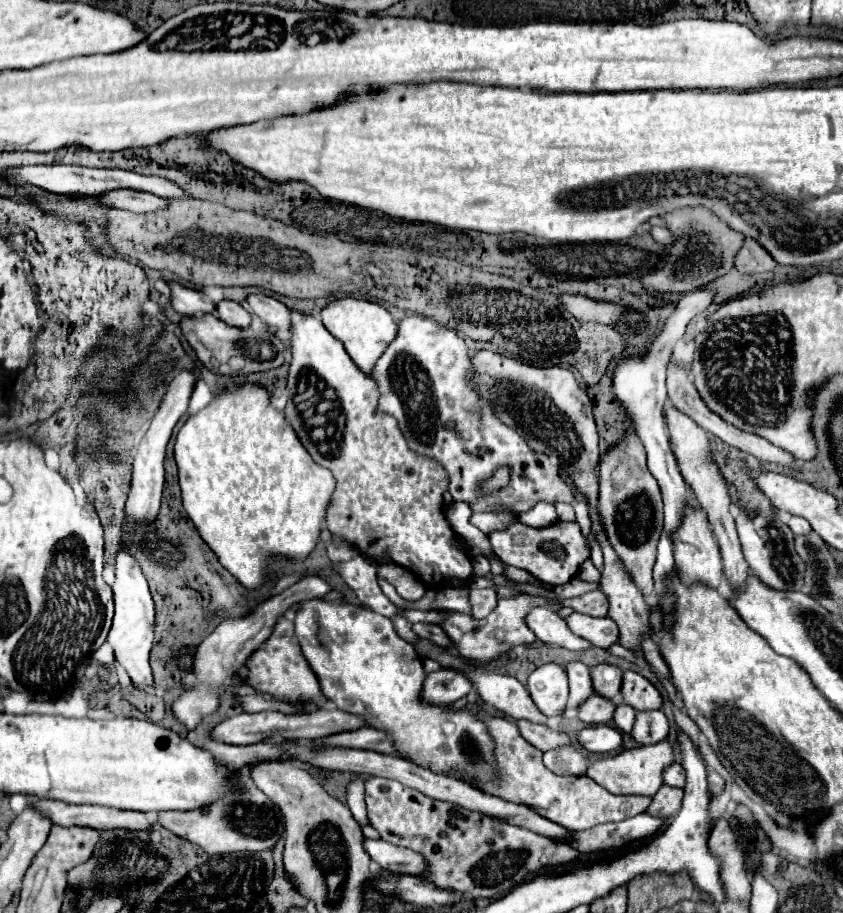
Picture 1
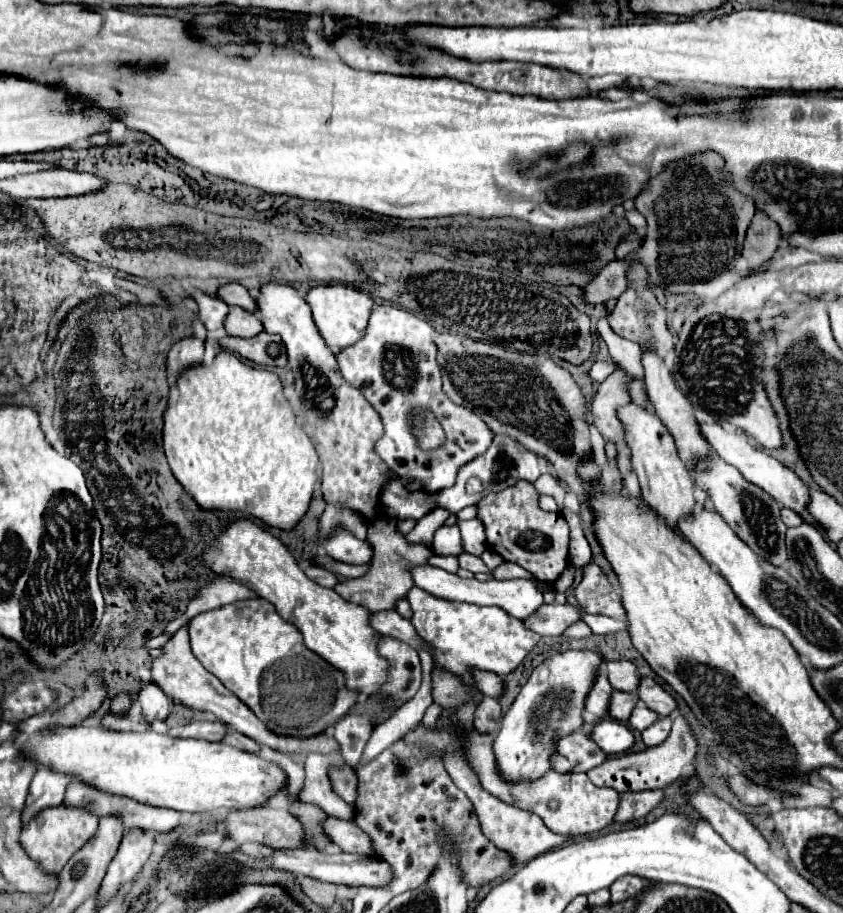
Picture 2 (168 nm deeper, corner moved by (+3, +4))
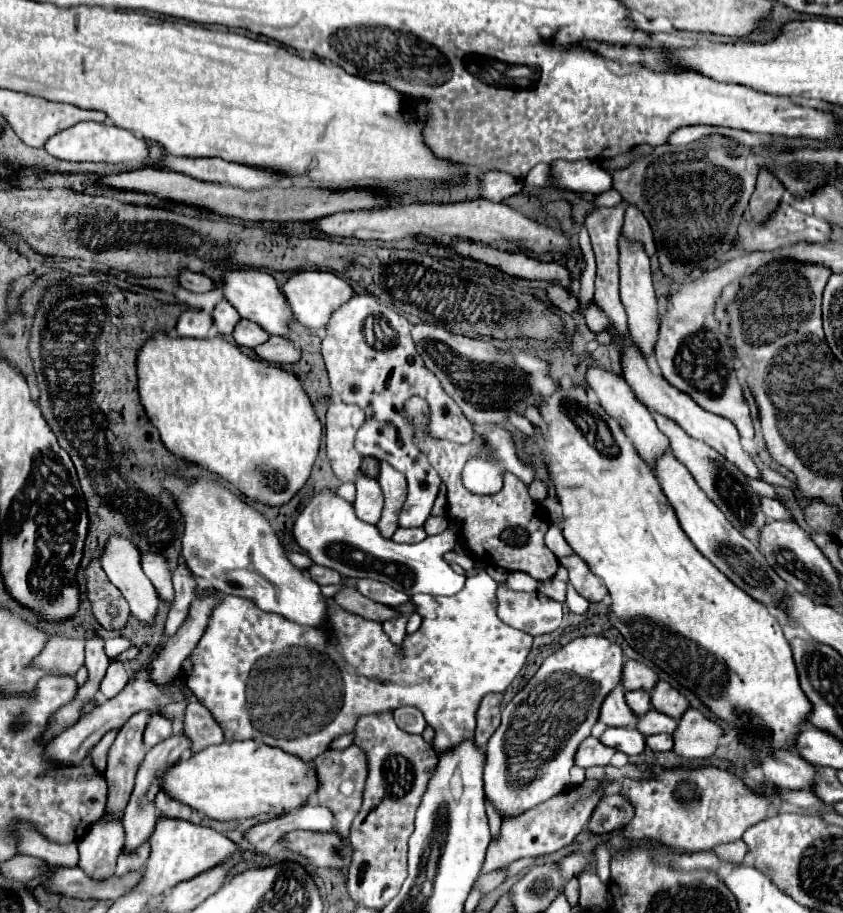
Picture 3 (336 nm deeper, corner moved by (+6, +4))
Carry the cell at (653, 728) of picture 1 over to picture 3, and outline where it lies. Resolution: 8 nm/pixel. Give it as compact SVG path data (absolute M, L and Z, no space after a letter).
M654 734L654 736L646 736L646 746L654 752L668 752L672 750L674 738L670 734Z

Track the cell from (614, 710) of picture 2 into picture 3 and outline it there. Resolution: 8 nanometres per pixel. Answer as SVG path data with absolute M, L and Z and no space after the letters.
M646 690L626 692L626 702L630 704L630 708L634 710L636 716L644 716L652 708L652 704L650 704L650 692L646 692Z

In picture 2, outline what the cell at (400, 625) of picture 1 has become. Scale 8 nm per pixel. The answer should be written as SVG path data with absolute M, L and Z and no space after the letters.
M387 516L369 524L367 542L373 546L373 564L371 564L369 572L355 580L341 580L335 586L335 592L341 594L345 600L351 600L353 604L367 606L371 612L395 610L397 602L401 598L405 598L405 594L413 588L413 578L411 578L409 568L425 564L433 556L433 552L425 546L415 546L405 536L397 534L395 518L387 518Z

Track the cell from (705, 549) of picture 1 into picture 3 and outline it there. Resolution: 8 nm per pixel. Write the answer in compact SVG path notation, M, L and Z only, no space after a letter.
M590 366L586 370L586 384L596 392L600 404L604 406L604 410L622 424L622 430L626 432L626 436L632 440L632 444L638 450L638 454L648 464L652 464L660 456L660 452L668 448L668 440L658 430L658 426L654 424L654 418L652 418L650 410L646 410L646 406L642 402L638 402L638 398L634 396L632 388L626 384L626 380L622 380L622 376L616 376L616 374L612 374L612 372L608 372L608 370L600 368L600 366Z

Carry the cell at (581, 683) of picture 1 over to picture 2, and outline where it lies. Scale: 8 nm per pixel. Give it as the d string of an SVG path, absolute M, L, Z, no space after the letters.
M601 664L597 672L597 680L593 680L593 688L589 690L589 696L585 698L585 712L593 714L595 718L605 718L607 716L607 706L609 706L609 696L611 696L611 686L607 680L605 664Z

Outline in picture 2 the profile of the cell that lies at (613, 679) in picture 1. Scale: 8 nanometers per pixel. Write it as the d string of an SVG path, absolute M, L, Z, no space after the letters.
M629 660L607 662L607 678L609 678L613 690L621 690L621 692L635 692L637 690L639 674L637 674L635 664Z

